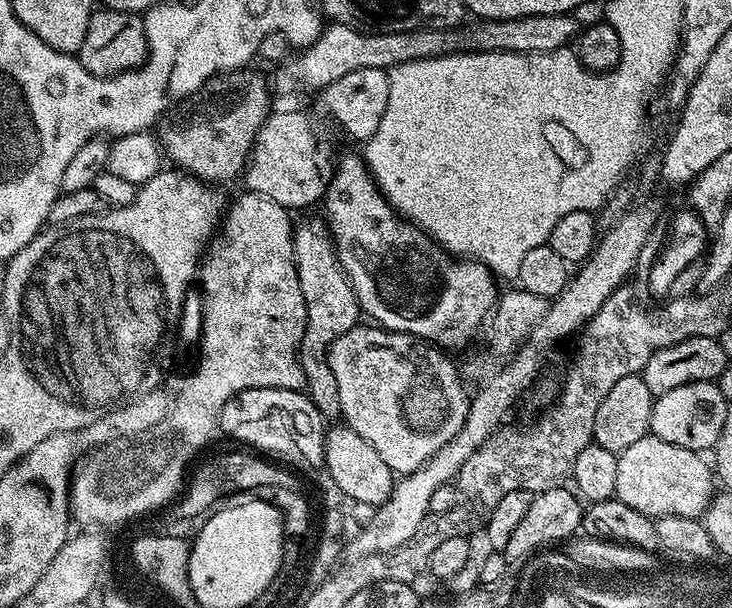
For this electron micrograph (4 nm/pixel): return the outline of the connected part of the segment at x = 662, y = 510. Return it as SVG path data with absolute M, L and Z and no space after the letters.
M651 434L638 438L634 446L626 446L626 450L617 455L618 486L615 499L653 518L703 517L714 495L714 472L709 461L707 464L704 459L701 453L670 446L670 442L662 442L662 438Z

